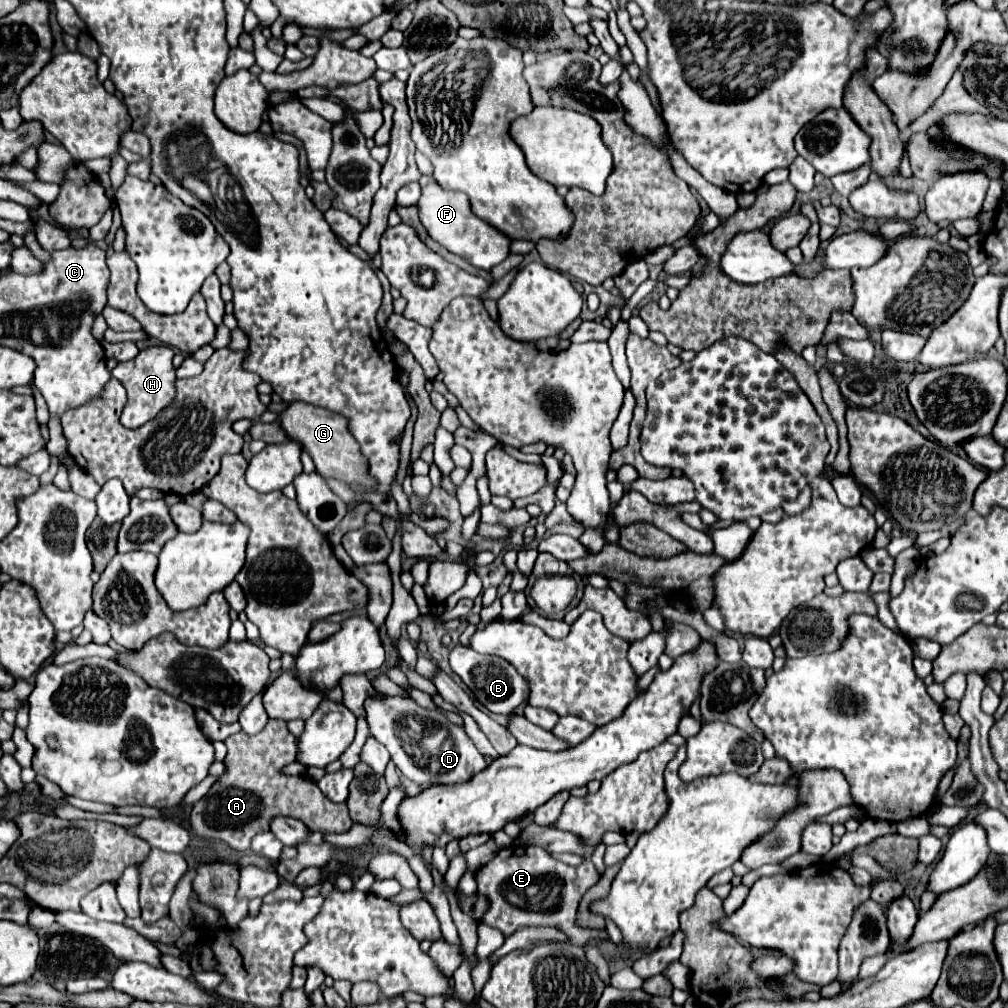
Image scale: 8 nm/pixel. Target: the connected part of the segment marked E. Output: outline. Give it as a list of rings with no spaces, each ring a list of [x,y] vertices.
[[[518,845],[516,849],[502,849],[490,863],[476,871],[478,891],[490,899],[490,909],[482,921],[500,929],[504,937],[510,937],[520,927],[554,927],[580,947],[592,939],[610,941],[606,929],[576,927],[576,911],[580,899],[594,883],[598,883],[598,879],[598,871],[590,859],[578,867],[570,867],[550,857],[540,847]]]

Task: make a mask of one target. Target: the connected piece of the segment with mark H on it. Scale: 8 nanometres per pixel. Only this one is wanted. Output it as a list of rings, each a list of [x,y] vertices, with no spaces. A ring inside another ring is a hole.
[[[148,347],[146,351],[140,351],[140,355],[132,361],[126,363],[118,363],[112,371],[112,377],[118,379],[128,395],[128,401],[122,409],[122,417],[120,423],[128,429],[136,429],[142,427],[144,423],[148,423],[150,419],[154,419],[164,407],[168,407],[168,403],[172,403],[172,399],[176,397],[176,373],[172,367],[172,357],[174,353],[168,347]]]

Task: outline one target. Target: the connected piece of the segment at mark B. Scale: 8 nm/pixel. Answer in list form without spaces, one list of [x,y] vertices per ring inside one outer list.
[[[456,645],[450,651],[450,667],[452,671],[472,689],[474,697],[492,713],[498,715],[512,715],[516,707],[528,701],[528,681],[514,671],[514,667],[496,655],[480,655],[470,647]]]

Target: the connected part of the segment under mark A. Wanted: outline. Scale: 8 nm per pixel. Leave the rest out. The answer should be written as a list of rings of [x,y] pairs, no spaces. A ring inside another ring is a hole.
[[[268,719],[260,733],[246,735],[240,731],[224,743],[228,747],[228,755],[224,759],[228,771],[190,813],[190,825],[198,837],[220,839],[236,851],[248,851],[252,837],[268,831],[268,823],[276,815],[300,819],[312,831],[346,833],[352,827],[346,803],[332,803],[308,777],[286,777],[280,773],[282,767],[292,763],[296,757],[296,737],[288,731],[282,719]]]

